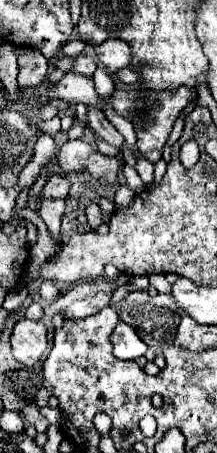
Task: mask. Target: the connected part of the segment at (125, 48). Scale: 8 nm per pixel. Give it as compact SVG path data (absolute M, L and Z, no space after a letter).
M110 38L110 40L102 42L96 48L96 54L98 54L100 62L114 74L124 68L130 68L130 64L132 64L132 48L120 38Z

